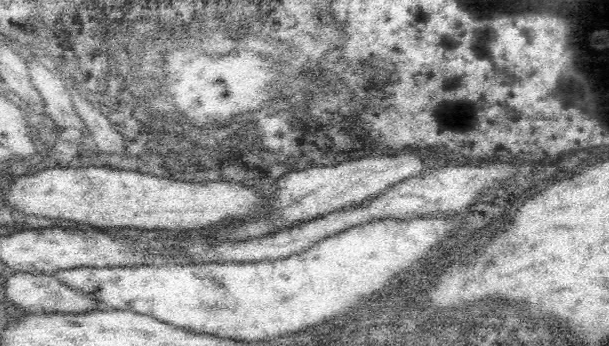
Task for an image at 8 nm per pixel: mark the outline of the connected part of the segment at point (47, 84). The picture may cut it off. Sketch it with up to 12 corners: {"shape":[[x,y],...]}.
{"shape":[[28,59],[32,85],[44,112],[61,128],[77,128],[88,142],[64,83],[48,67]]}

